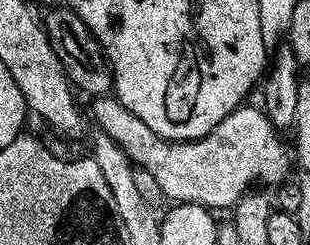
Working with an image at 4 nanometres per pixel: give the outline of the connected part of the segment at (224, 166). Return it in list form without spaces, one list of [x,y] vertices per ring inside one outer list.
[[[99,97],[94,103],[98,130],[113,137],[138,170],[153,173],[157,185],[161,185],[164,196],[172,199],[172,204],[198,203],[212,213],[230,212],[238,207],[259,178],[274,185],[282,185],[292,178],[291,151],[283,144],[284,136],[271,123],[267,112],[258,106],[240,107],[197,143],[170,143],[153,133],[141,117],[129,113],[118,98]]]

